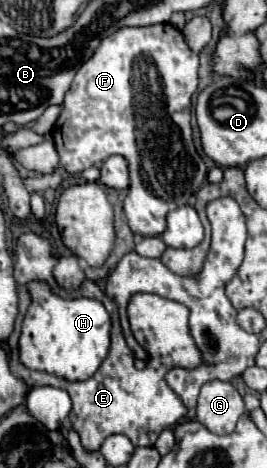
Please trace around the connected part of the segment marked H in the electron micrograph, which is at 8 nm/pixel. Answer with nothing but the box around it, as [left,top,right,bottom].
[21,289,111,381]

